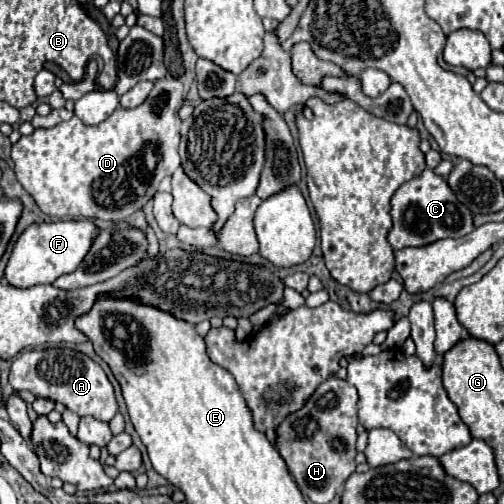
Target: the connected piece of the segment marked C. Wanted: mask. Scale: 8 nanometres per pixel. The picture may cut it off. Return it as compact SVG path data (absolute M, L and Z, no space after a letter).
M426 168L418 178L412 178L404 186L400 186L400 190L394 194L392 220L394 226L388 234L388 242L394 250L408 246L426 246L442 238L460 238L474 230L470 210L462 202L458 202L446 180L436 176L430 168Z

